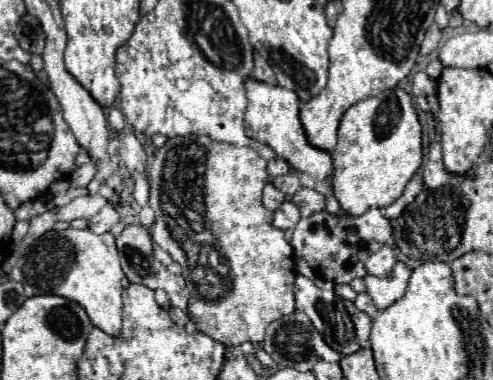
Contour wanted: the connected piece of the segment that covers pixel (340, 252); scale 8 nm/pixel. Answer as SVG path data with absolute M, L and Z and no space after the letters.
M370 208L362 216L332 216L318 212L308 218L300 218L292 232L292 248L298 258L304 258L318 278L332 280L336 284L350 284L358 276L366 276L364 262L380 246L392 240L392 226L378 208Z

